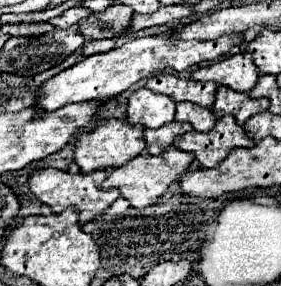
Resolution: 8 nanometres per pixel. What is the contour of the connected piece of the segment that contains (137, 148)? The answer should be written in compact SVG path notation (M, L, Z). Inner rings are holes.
M106 119L104 123L96 125L92 131L82 133L74 147L74 161L78 163L80 173L92 173L96 169L120 167L128 163L132 157L140 155L146 149L142 133L144 133L144 127L134 127L120 119Z

